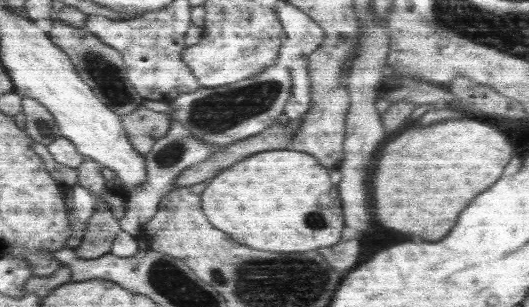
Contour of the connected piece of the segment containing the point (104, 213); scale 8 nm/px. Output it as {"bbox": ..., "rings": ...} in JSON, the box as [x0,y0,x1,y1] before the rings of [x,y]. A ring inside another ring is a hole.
{"bbox":[74,200,120,260],"rings":[[[99,200],[97,210],[89,218],[81,244],[74,252],[78,259],[90,260],[111,252],[113,242],[120,234],[119,220],[113,215],[107,202]]]}

